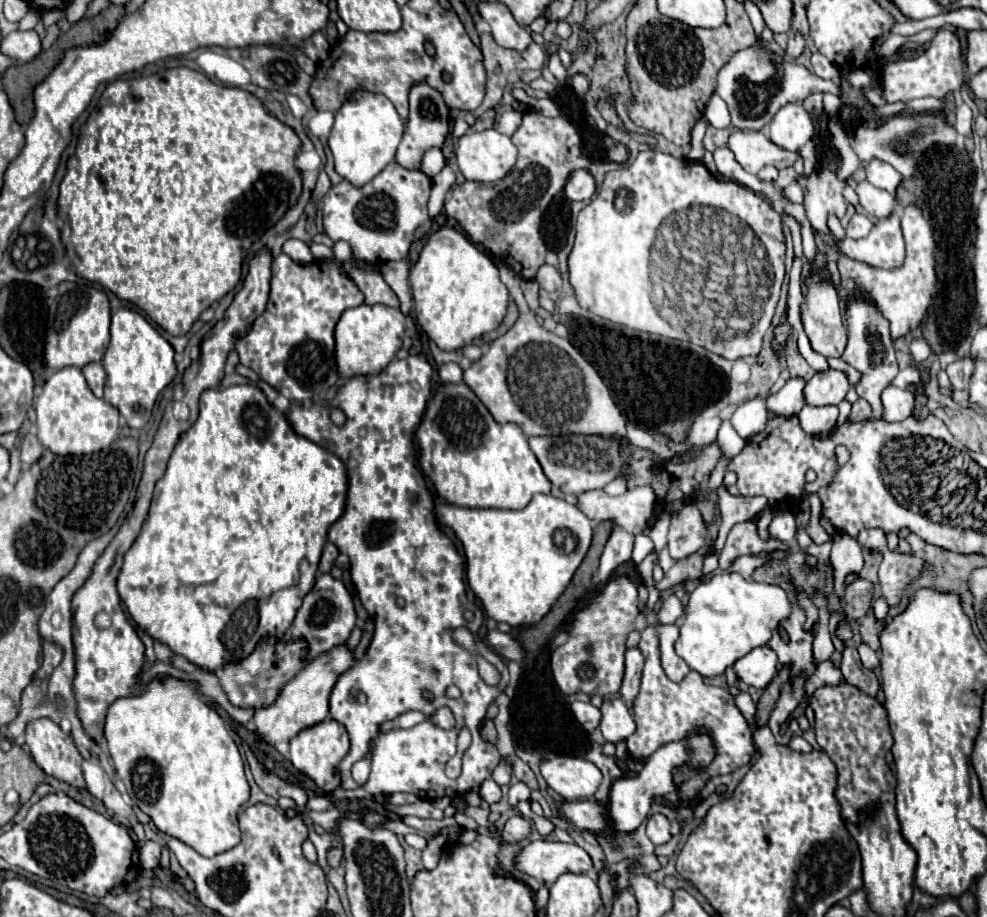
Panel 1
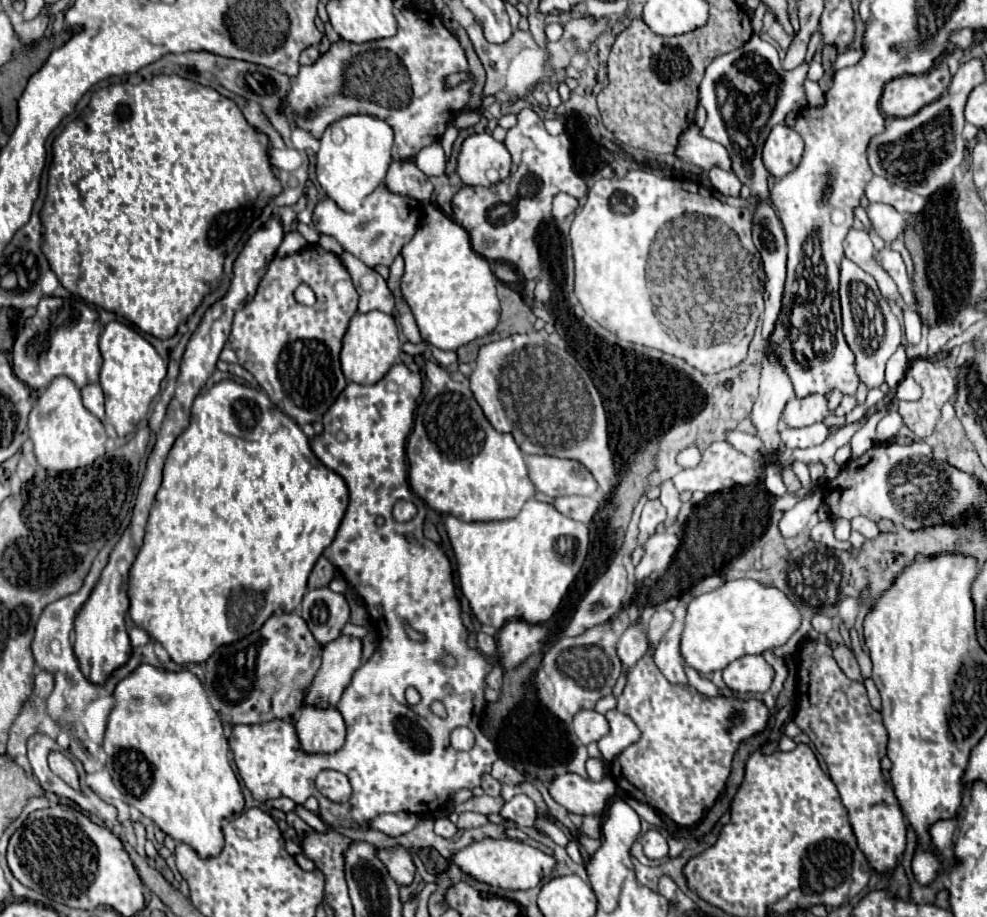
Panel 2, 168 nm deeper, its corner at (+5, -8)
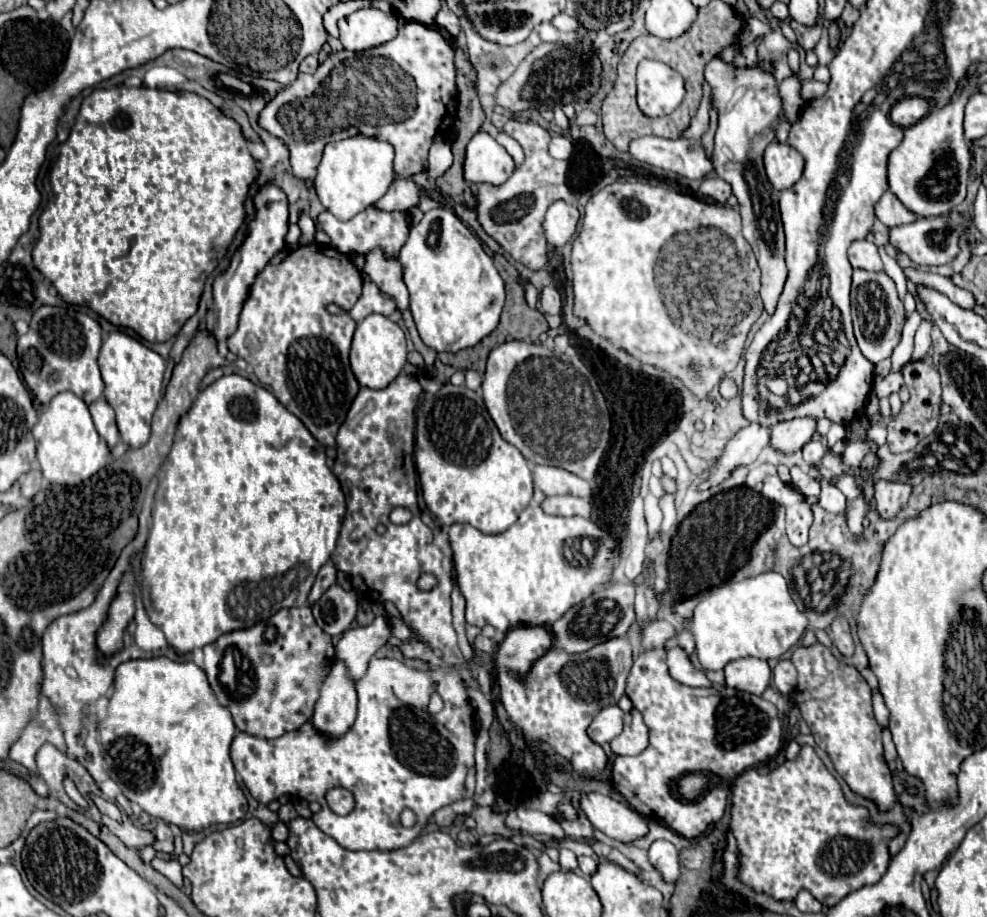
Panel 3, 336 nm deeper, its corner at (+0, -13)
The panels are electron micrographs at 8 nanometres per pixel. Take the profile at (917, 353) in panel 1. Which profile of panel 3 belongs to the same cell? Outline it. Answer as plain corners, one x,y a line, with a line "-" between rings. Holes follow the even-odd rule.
854,240
848,248
848,260
854,268
862,268
868,272
882,272
882,260
874,242

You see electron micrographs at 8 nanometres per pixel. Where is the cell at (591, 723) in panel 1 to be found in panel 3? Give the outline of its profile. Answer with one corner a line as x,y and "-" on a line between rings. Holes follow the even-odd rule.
618,706
604,708
588,726
588,736
596,744
606,744
622,730
622,710

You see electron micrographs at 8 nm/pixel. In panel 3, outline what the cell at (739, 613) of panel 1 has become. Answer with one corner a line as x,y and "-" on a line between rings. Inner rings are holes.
764,572
736,584
708,592
696,606
690,632
696,642
696,658
704,670
724,670
732,660
754,656
760,660
780,658
800,642
808,618
796,608
786,580
776,572

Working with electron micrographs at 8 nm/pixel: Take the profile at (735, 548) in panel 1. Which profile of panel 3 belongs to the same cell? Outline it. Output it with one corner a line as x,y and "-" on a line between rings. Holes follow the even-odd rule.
670,648
666,660
668,660
670,676
676,682
692,686
692,688
708,688
710,686
710,680
706,678
706,674
692,666
692,662
688,660
688,656
684,654
682,648

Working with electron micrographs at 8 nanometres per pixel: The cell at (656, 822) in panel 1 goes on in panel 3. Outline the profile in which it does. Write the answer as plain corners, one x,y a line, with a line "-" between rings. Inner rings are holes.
668,840
652,842
648,850
648,858
650,858
650,864
662,872
666,882
678,880
680,864
678,864
678,850
674,844
670,844

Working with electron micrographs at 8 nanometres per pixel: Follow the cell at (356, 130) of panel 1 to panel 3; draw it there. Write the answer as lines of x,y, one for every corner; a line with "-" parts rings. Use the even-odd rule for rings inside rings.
356,134
340,142
330,142
324,148
324,156
314,180
320,202
340,220
354,218
356,214
364,212
368,206
372,206
378,198
386,194
388,186
394,180
392,160
394,160
394,146
386,140

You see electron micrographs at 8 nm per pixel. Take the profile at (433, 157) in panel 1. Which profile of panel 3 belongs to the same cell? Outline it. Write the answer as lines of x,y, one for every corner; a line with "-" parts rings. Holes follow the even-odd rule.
436,142
430,150
430,156
428,156
428,176
432,180
440,178
450,166
452,166
452,152
450,152
450,144
448,142

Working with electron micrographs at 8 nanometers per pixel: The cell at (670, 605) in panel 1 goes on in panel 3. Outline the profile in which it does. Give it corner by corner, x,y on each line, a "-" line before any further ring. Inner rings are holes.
654,620
652,624
648,624
648,628
642,634
642,648
644,650
652,650
652,648
662,648
664,642
668,638
672,638
676,634
674,626
666,620

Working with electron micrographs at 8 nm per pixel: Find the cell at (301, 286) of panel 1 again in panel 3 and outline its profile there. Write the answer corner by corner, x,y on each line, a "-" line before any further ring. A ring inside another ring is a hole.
318,242
300,246
280,264
268,264
256,276
240,312
238,330
228,338
228,350
246,360
256,378
270,386
284,408
300,418
324,446
334,446
336,430
360,390
348,362
356,322
346,314
360,296
362,274
350,256
-
328,302
336,302
344,312
330,316
326,312

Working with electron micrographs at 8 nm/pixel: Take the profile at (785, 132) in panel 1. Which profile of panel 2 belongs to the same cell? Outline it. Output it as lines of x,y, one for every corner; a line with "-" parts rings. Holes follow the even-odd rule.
775,125
771,129
765,147
763,147
763,163
765,169
775,177
781,179
783,175
791,173
803,155
803,139
787,125

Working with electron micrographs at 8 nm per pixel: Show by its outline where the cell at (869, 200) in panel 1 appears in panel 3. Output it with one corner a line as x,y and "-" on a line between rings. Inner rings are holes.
950,212
948,218
920,218
916,222
890,228
888,242
916,264
944,264
958,254
958,240
962,238
966,226
968,222
958,212

